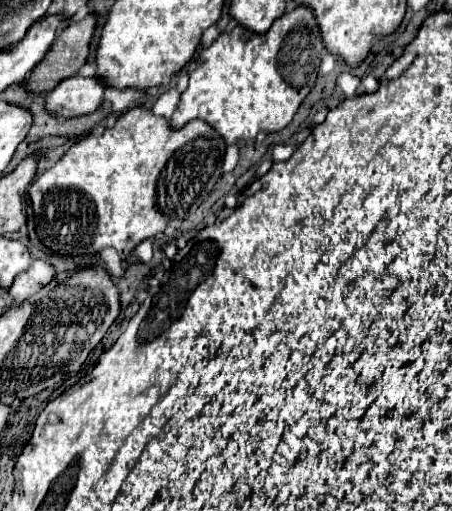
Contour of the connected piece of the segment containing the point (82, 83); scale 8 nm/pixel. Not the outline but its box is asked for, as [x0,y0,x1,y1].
[46,77,106,119]

